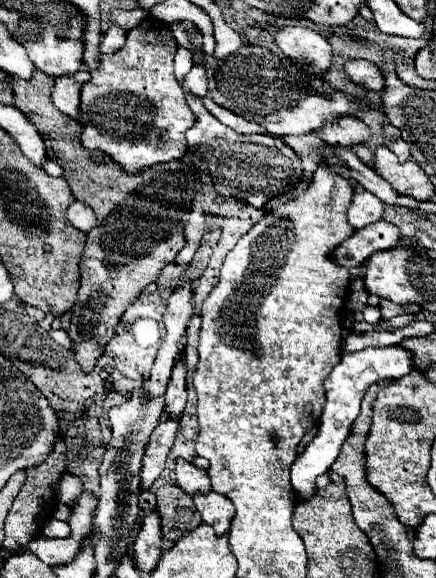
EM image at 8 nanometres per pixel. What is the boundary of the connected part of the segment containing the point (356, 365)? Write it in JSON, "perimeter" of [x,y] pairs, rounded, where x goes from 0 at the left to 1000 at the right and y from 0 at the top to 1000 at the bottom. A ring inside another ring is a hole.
{"perimeter":[[[839,600],[830,607],[807,607],[803,614],[784,614],[780,628],[766,635],[757,652],[743,659],[748,666],[748,701],[734,718],[734,735],[725,756],[702,770],[702,777],[679,791],[670,804],[670,843],[683,853],[688,863],[706,863],[725,849],[725,825],[757,815],[761,801],[771,798],[784,766],[803,753],[803,739],[812,725],[826,715],[826,694],[839,680],[839,673],[853,663],[867,663],[876,656],[917,656],[922,649],[936,649],[950,638],[945,614],[917,600]]]}

